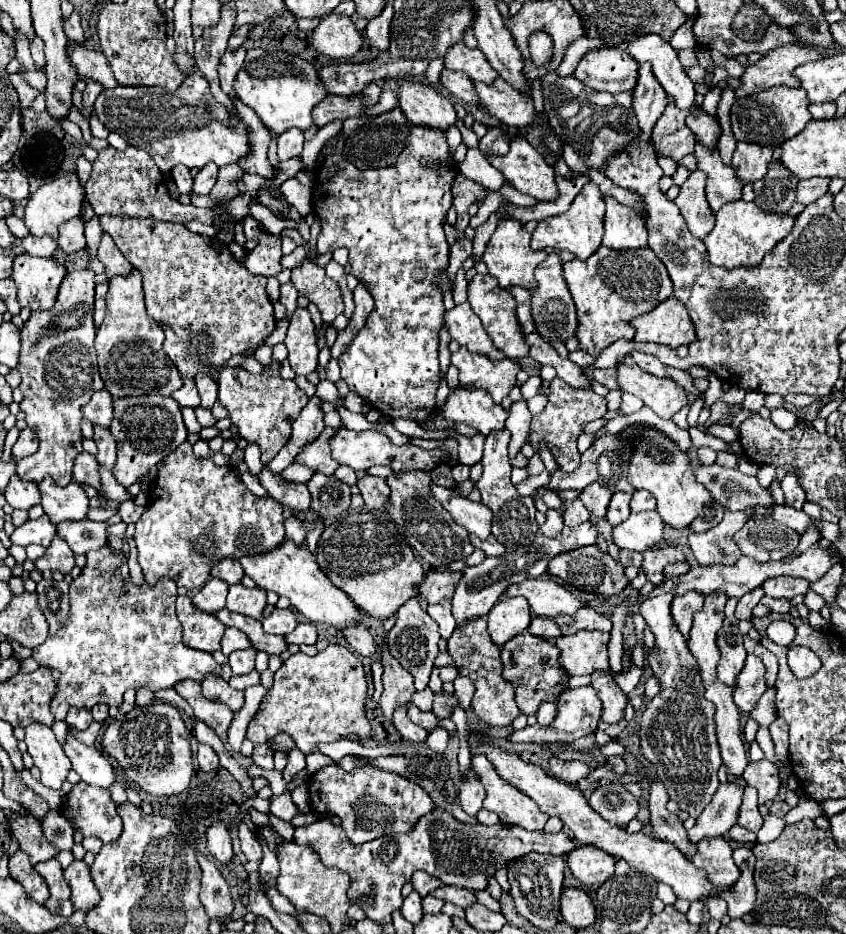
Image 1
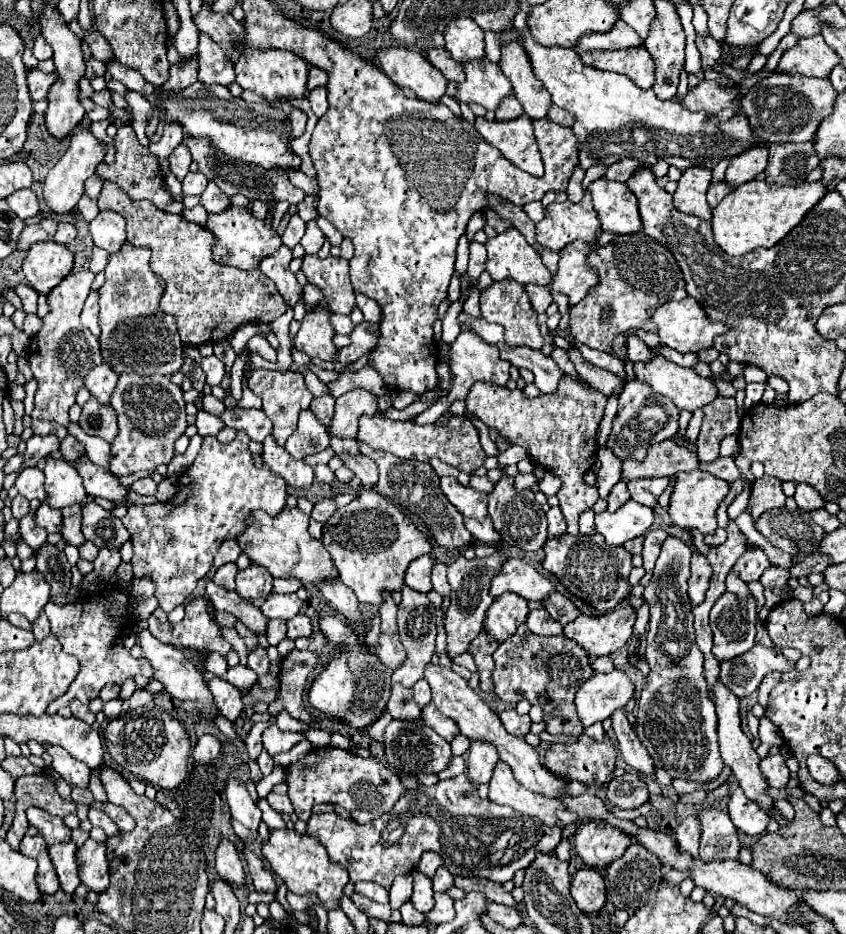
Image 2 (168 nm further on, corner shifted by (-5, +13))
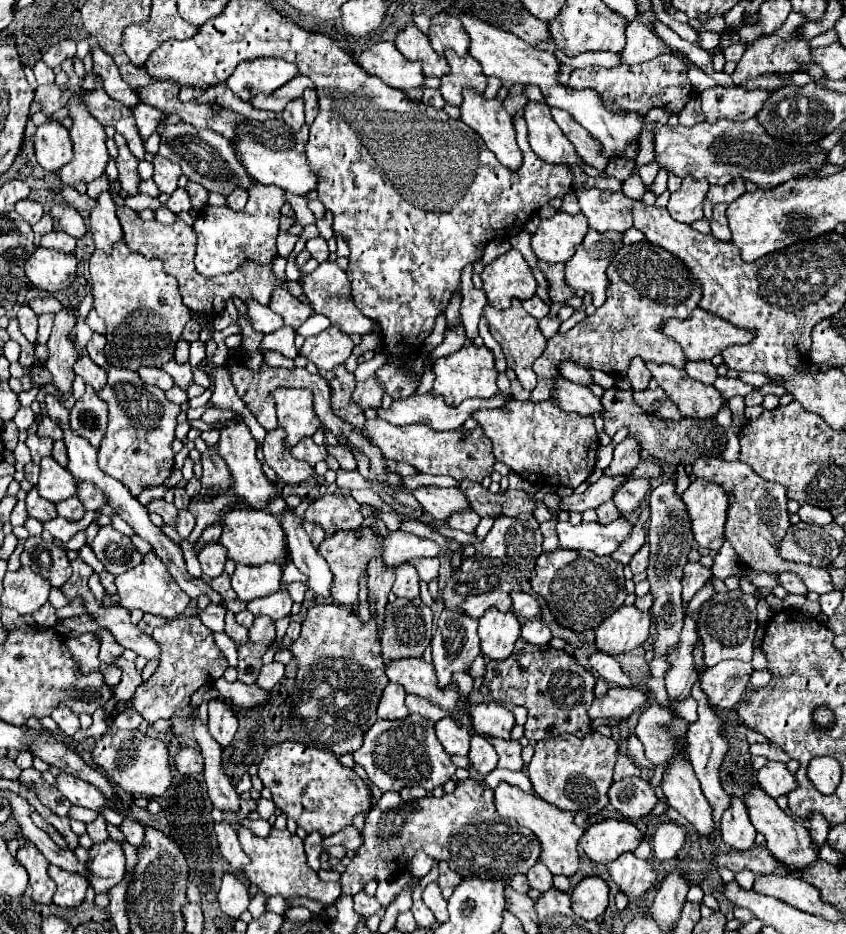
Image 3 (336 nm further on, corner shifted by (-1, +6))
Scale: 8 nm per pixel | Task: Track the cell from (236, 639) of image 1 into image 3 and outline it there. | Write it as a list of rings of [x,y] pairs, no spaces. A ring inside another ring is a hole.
[[[209,603],[203,611],[199,611],[199,619],[211,629],[211,631],[223,631],[223,619],[225,619],[225,609],[221,605]]]

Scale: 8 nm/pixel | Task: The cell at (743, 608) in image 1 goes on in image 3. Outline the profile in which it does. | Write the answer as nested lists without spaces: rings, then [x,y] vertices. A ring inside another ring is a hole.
[[[785,573],[785,575],[779,575],[779,581],[781,585],[789,591],[789,593],[795,593],[795,595],[807,595],[807,587],[805,583],[801,583],[801,579],[797,577],[797,573]]]

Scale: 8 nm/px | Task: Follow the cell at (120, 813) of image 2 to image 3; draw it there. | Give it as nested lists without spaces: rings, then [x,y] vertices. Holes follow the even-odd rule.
[[[125,819],[123,825],[119,827],[125,835],[125,839],[135,845],[135,847],[141,847],[143,845],[143,837],[145,837],[145,827],[139,823],[139,821],[133,821],[133,819]]]

